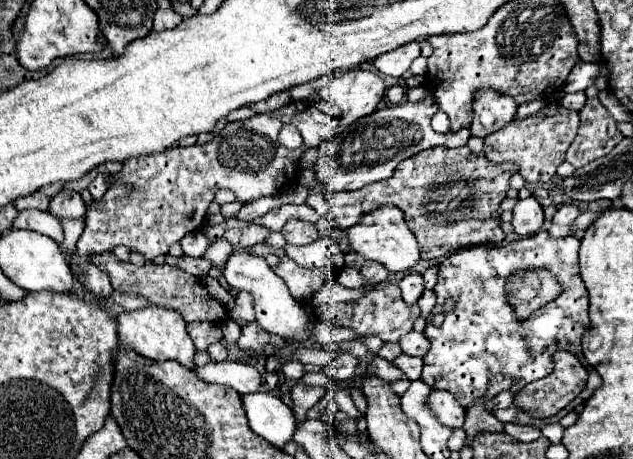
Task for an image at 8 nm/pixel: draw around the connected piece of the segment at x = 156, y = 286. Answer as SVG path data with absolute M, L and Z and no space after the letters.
M107 251L105 255L93 257L93 263L99 265L109 275L111 285L113 285L115 291L131 293L131 295L141 295L147 301L151 301L153 305L173 309L173 311L181 313L187 323L193 323L193 321L221 323L223 319L227 319L227 307L223 307L223 303L219 303L217 299L213 299L207 293L207 289L203 287L199 277L189 275L187 271L183 271L179 267L173 267L173 265L167 265L167 263L163 263L163 265L147 263L143 267L137 267L137 265L133 265L129 261L117 259L117 255L113 251Z

